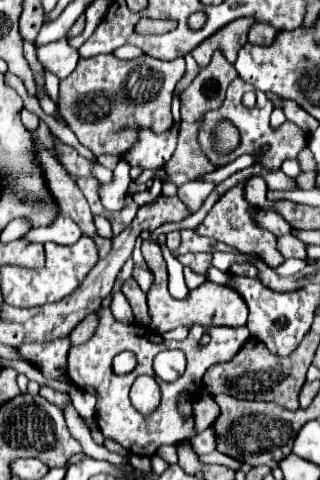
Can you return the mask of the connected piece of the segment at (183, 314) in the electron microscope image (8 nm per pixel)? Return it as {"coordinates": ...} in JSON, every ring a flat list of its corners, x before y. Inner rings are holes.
{"coordinates":[[143,239,143,257,149,265,149,269,155,275,155,281,151,285,149,291,149,317,151,317,151,329,156,333,163,335,177,327,193,327,193,325,203,325,203,327,241,327,247,323,247,305,243,301,243,297,235,291,235,289,227,289,223,285,215,285,211,281,205,281,203,285,199,285,197,289,193,289,187,299,179,301,173,299,167,291,167,265,165,259,161,255,161,249,155,241,151,239]]}

